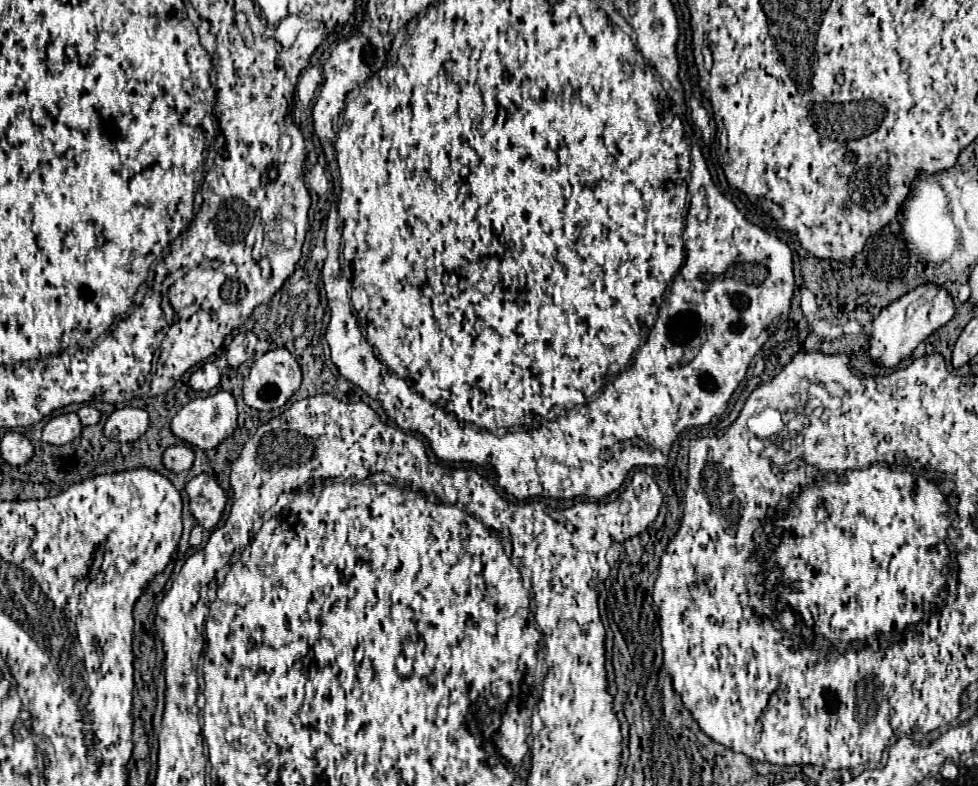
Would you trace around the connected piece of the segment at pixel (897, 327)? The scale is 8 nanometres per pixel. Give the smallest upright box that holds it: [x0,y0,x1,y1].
[868,284,954,368]

